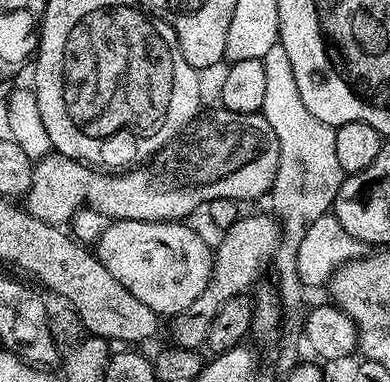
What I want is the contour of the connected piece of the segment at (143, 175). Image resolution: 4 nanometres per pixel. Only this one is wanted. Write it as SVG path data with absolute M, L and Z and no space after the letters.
M215 110L209 115L201 114L183 134L171 140L152 162L125 170L123 173L109 173L103 169L89 167L87 163L79 163L65 155L45 155L32 168L32 180L26 196L28 214L38 217L38 221L64 225L75 217L77 211L88 208L108 221L133 219L166 223L187 220L191 211L196 211L199 207L201 210L215 199L245 201L244 199L260 199L263 195L265 198L271 192L280 156L278 137L274 137L270 121L266 121L263 113Z

